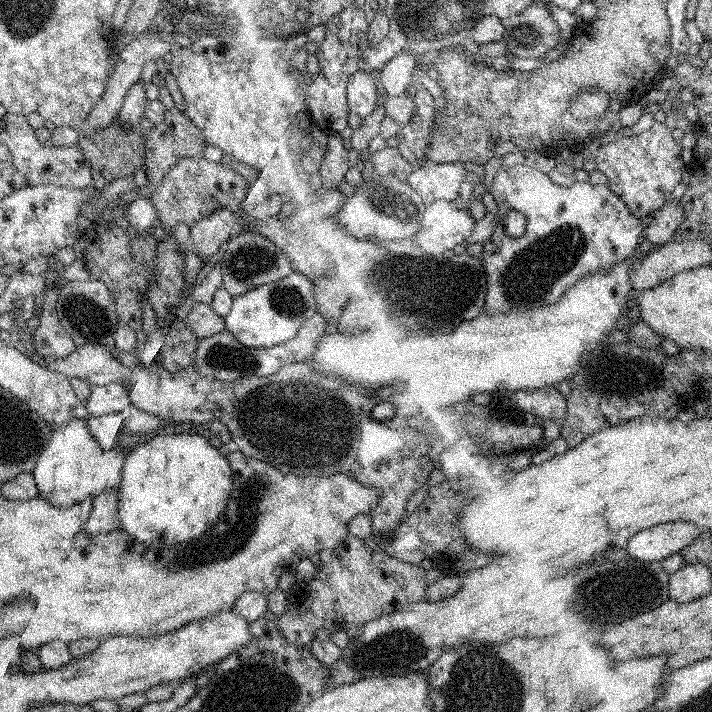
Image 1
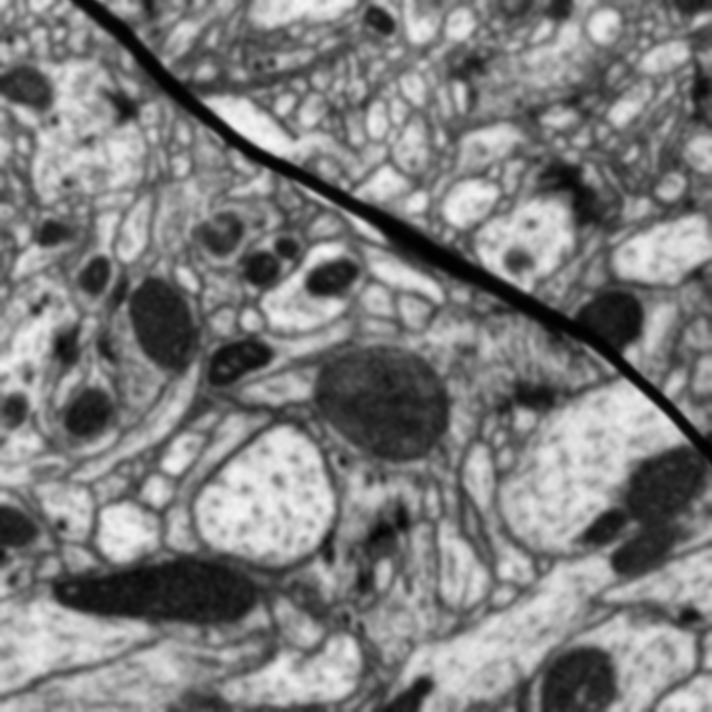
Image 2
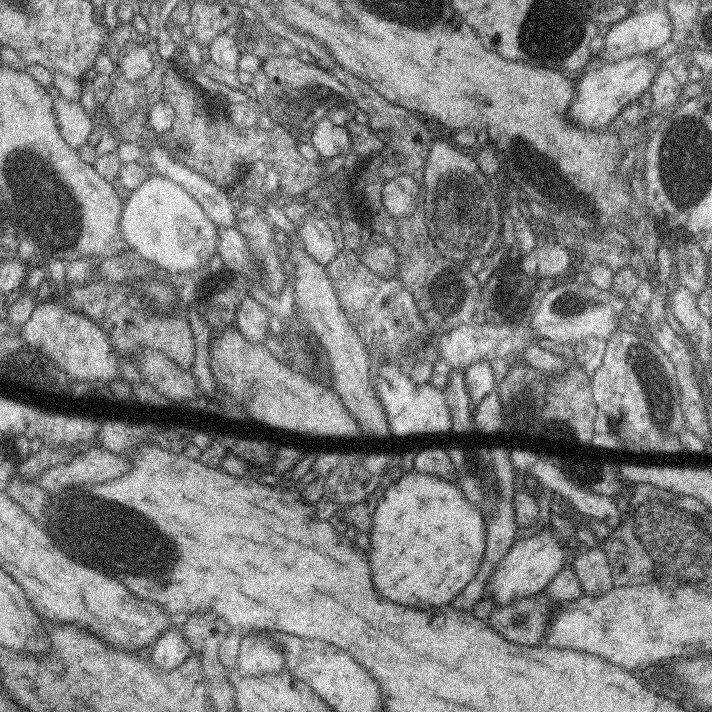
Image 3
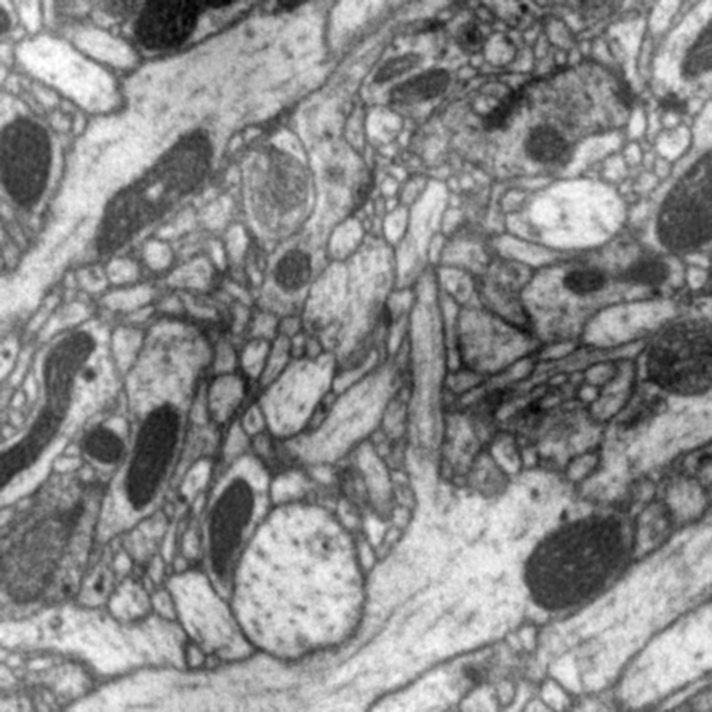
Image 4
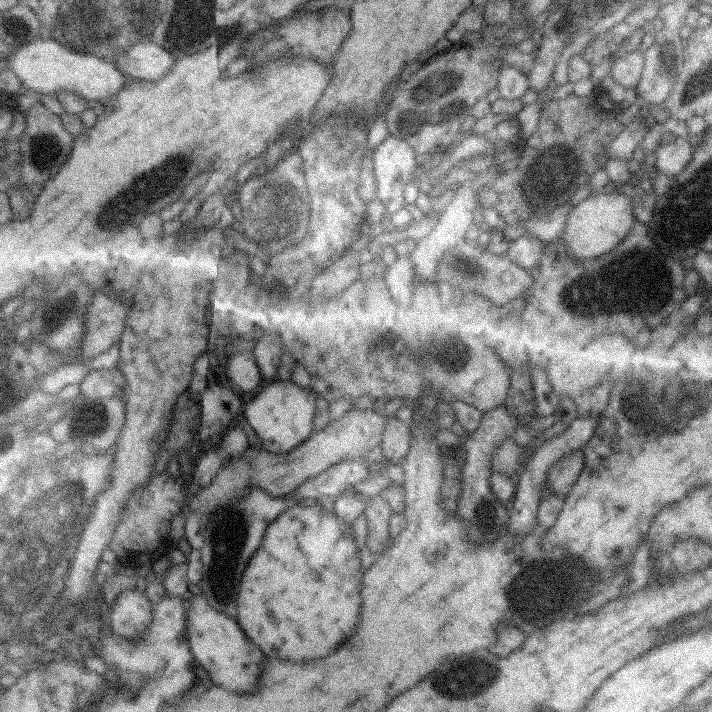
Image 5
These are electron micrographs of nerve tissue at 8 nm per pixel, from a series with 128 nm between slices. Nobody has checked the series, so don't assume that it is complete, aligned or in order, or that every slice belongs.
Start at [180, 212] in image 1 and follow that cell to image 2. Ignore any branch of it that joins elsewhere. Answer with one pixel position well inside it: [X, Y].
[223, 234]

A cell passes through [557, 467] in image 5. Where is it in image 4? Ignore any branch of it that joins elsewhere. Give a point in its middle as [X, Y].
[614, 393]

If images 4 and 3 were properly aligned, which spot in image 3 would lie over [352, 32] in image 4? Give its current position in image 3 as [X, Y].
[357, 53]

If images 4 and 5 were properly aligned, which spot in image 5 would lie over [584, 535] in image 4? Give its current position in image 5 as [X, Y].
[572, 562]

